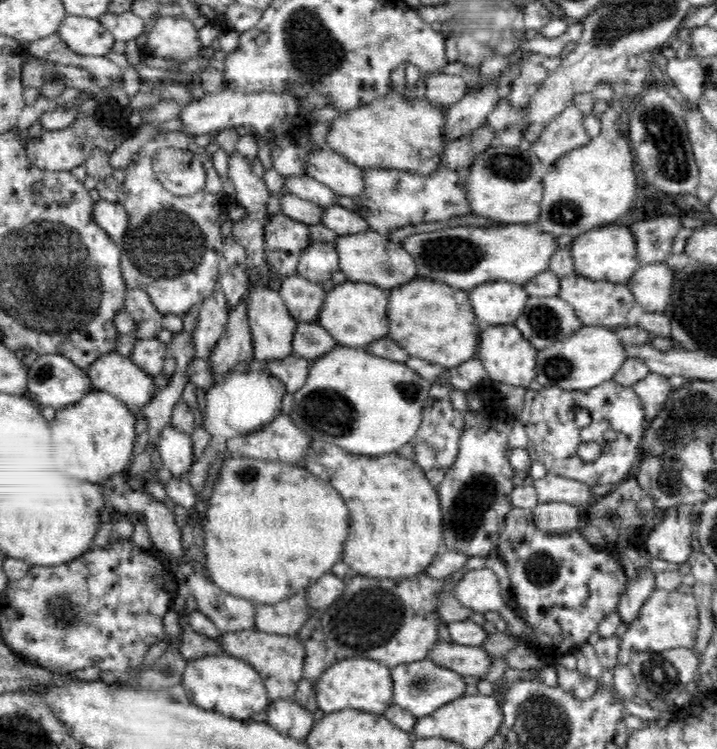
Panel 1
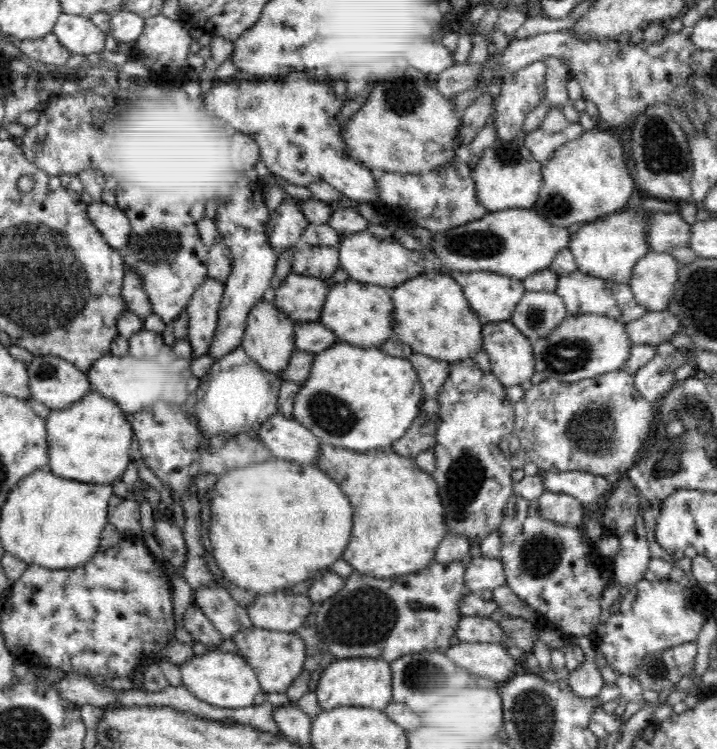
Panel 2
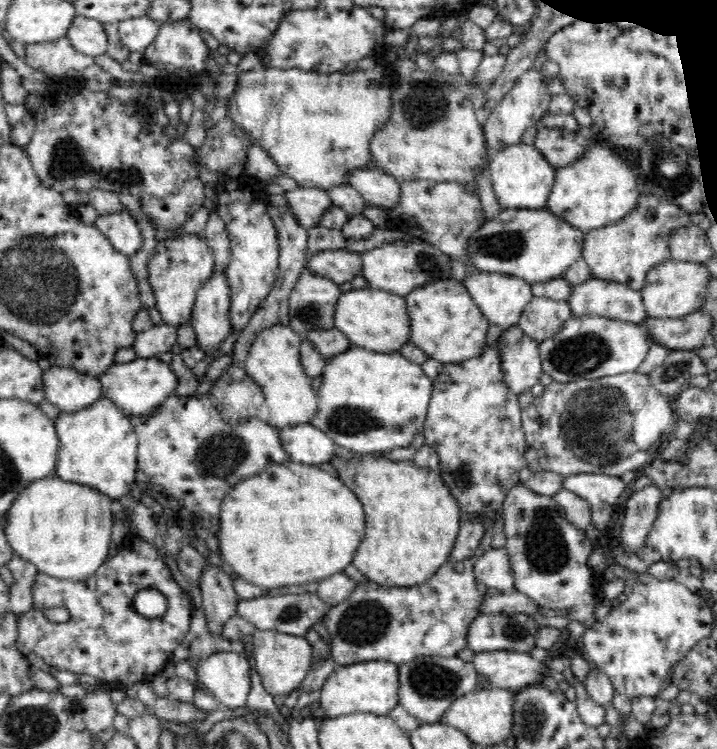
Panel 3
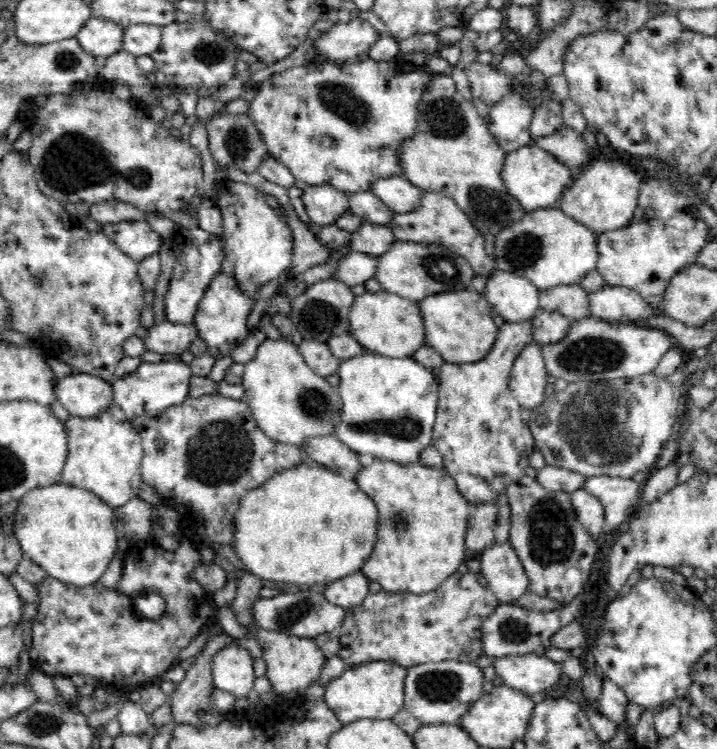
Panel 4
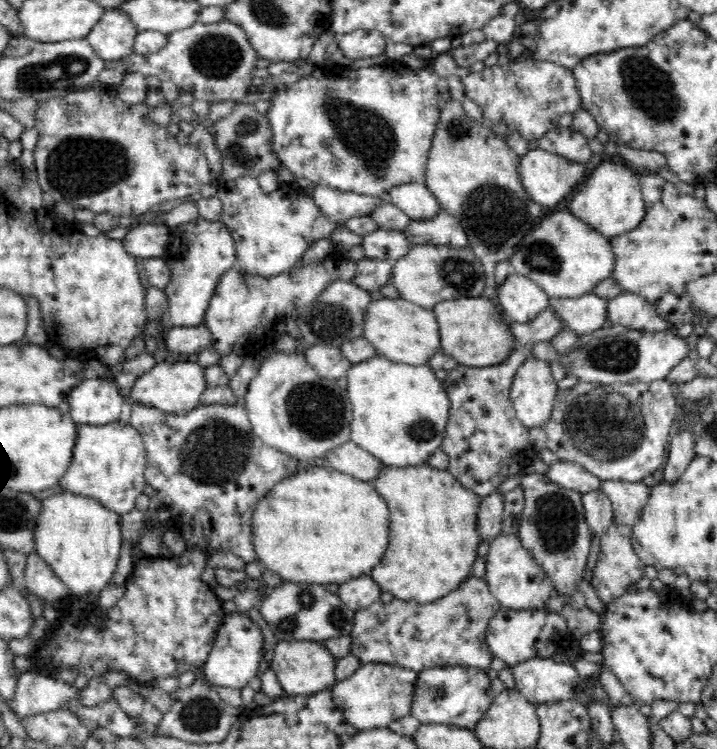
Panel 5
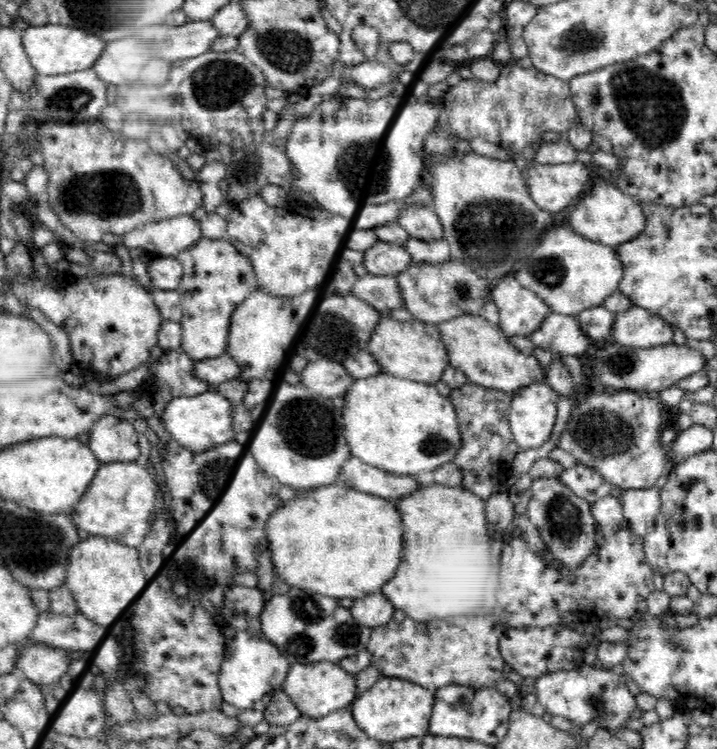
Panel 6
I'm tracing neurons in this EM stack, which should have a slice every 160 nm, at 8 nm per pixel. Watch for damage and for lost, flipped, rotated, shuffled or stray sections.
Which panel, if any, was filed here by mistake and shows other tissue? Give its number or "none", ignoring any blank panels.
none

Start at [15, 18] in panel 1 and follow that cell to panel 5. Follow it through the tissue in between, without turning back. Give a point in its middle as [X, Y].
[55, 17]

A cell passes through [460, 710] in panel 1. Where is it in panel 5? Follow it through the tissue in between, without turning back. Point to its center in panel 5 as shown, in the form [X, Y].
[512, 725]

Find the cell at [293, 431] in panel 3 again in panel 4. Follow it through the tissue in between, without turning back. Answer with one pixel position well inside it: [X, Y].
[329, 451]

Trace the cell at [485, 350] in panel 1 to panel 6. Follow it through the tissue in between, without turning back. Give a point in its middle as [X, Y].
[534, 409]

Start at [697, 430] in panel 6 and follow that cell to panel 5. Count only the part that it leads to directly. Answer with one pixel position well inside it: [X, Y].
[681, 452]

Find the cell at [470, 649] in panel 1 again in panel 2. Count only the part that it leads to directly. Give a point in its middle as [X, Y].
[493, 661]

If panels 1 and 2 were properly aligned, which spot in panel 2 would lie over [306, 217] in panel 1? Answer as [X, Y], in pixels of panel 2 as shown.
[292, 210]

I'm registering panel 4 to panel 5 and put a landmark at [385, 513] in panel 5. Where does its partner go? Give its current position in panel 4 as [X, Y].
[385, 513]

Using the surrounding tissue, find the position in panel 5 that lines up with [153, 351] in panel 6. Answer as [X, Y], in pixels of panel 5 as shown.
[145, 321]

